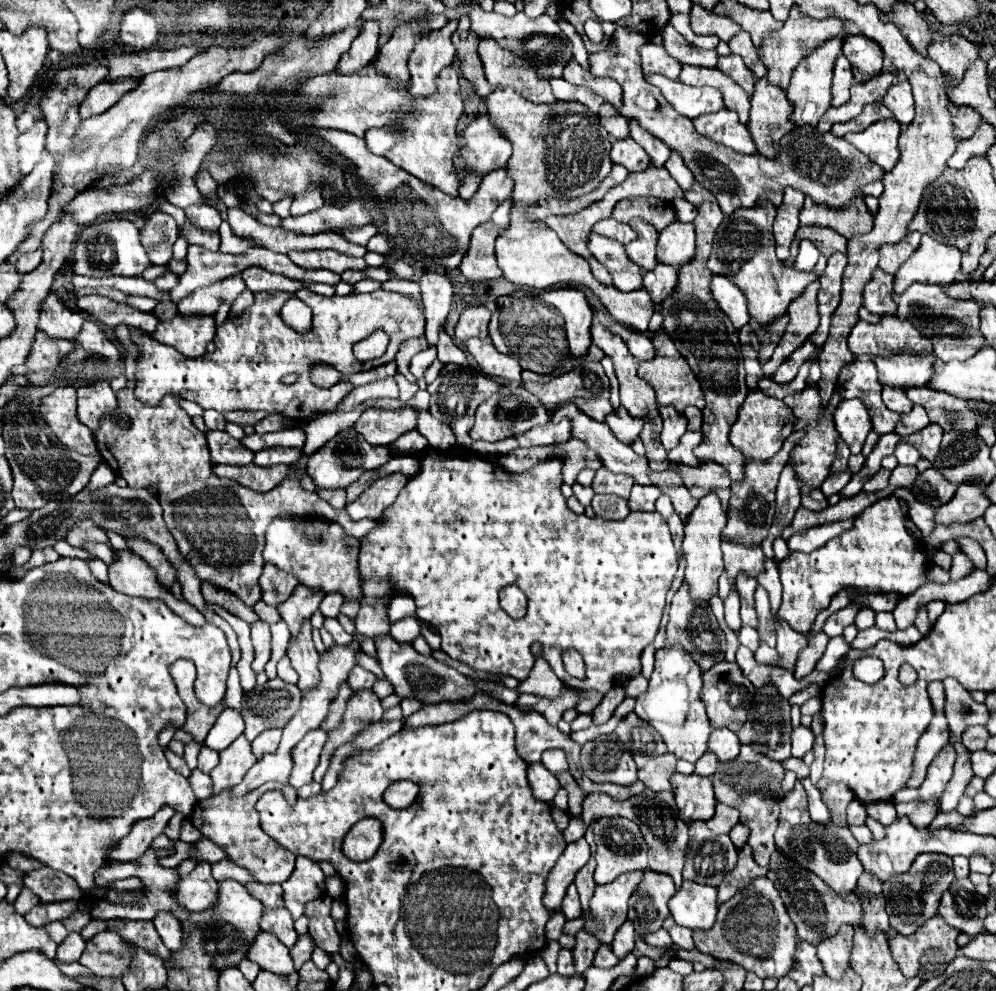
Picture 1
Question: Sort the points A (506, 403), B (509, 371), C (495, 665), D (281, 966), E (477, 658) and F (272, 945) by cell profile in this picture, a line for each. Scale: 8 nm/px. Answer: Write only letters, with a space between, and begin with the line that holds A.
A
B
C E
D F

